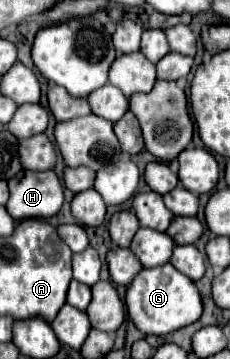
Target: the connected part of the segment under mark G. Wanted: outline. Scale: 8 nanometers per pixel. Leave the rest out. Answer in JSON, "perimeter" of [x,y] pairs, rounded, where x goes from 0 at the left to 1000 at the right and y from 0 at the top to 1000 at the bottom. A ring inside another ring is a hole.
{"perimeter":[[[752,735],[622,747],[596,763],[596,774],[578,774],[578,786],[561,791],[543,847],[552,847],[552,875],[587,897],[587,908],[622,930],[683,930],[683,936],[717,936],[735,925],[839,903],[848,891],[865,891],[883,869],[857,797],[804,763],[770,758]]]}

